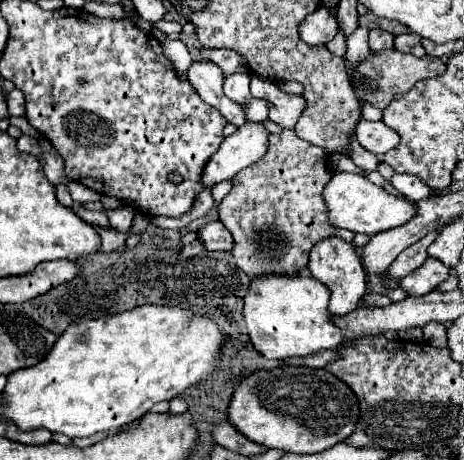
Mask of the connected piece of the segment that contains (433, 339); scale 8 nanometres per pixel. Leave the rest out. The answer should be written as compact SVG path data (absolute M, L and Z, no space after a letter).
M430 322L430 324L426 324L426 326L422 328L422 332L424 332L424 340L426 340L428 344L432 344L432 346L436 346L436 348L446 348L446 346L448 346L448 338L446 338L448 328L446 328L444 324L440 324L440 322Z

